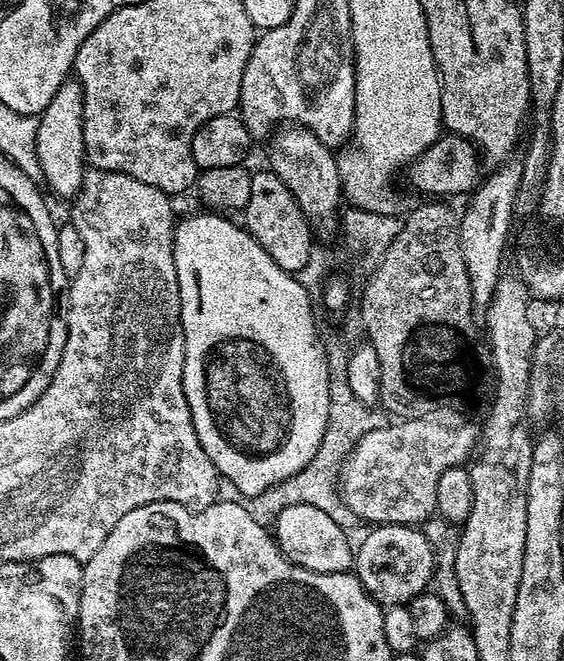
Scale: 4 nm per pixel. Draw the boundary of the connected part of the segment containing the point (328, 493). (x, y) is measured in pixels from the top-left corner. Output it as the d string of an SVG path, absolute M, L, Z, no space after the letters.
M327 337L326 362L328 363L328 389L330 390L330 414L328 415L328 429L326 434L322 434L322 442L314 454L314 458L298 474L262 490L262 494L244 496L233 486L229 480L221 479L219 499L226 502L234 502L254 518L254 522L265 526L275 525L278 514L286 510L289 506L318 506L318 510L323 510L338 522L346 530L358 524L354 510L346 506L344 499L340 497L338 487L338 477L340 466L347 456L356 449L356 443L365 432L373 432L385 427L386 416L379 407L363 404L354 396L354 391L350 390L350 383L347 382L347 362L349 349L344 349L344 344L338 337Z

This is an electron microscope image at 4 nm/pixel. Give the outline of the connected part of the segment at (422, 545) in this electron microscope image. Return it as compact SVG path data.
M381 524L371 529L372 533L365 538L354 552L354 574L362 582L362 586L381 606L403 604L405 606L417 594L425 591L433 583L436 570L436 553L419 527L407 524Z

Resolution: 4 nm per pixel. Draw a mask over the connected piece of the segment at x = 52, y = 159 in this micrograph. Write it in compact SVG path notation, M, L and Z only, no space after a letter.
M70 78L58 86L58 94L50 101L50 106L41 112L38 126L38 162L44 175L43 183L56 196L75 197L80 191L86 171L84 154L84 95L80 81Z

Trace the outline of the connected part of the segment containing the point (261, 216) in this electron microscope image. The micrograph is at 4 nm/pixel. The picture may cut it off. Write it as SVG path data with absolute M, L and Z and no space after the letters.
M258 170L252 172L250 178L250 202L242 210L243 227L247 228L249 234L256 239L258 246L282 266L282 270L298 274L302 269L309 267L313 263L312 240L314 233L308 224L306 214L298 206L294 194L286 190L286 182L278 178L271 170Z

